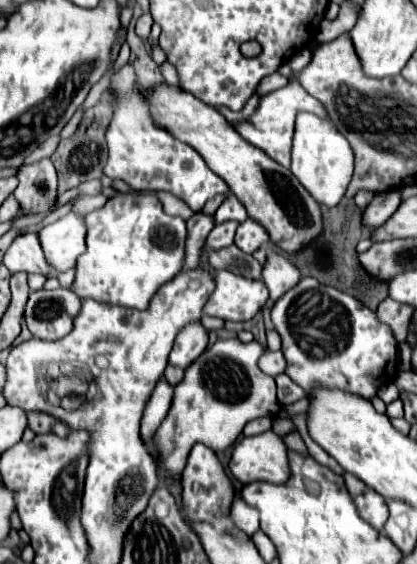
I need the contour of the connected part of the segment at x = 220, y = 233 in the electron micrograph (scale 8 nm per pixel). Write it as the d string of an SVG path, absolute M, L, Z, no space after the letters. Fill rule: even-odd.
M223 222L221 226L215 226L203 248L201 248L201 258L199 258L199 268L205 270L205 272L213 272L211 264L209 264L209 252L215 252L215 250L221 250L221 248L227 248L233 244L233 236L235 236L235 230L237 230L237 222Z

